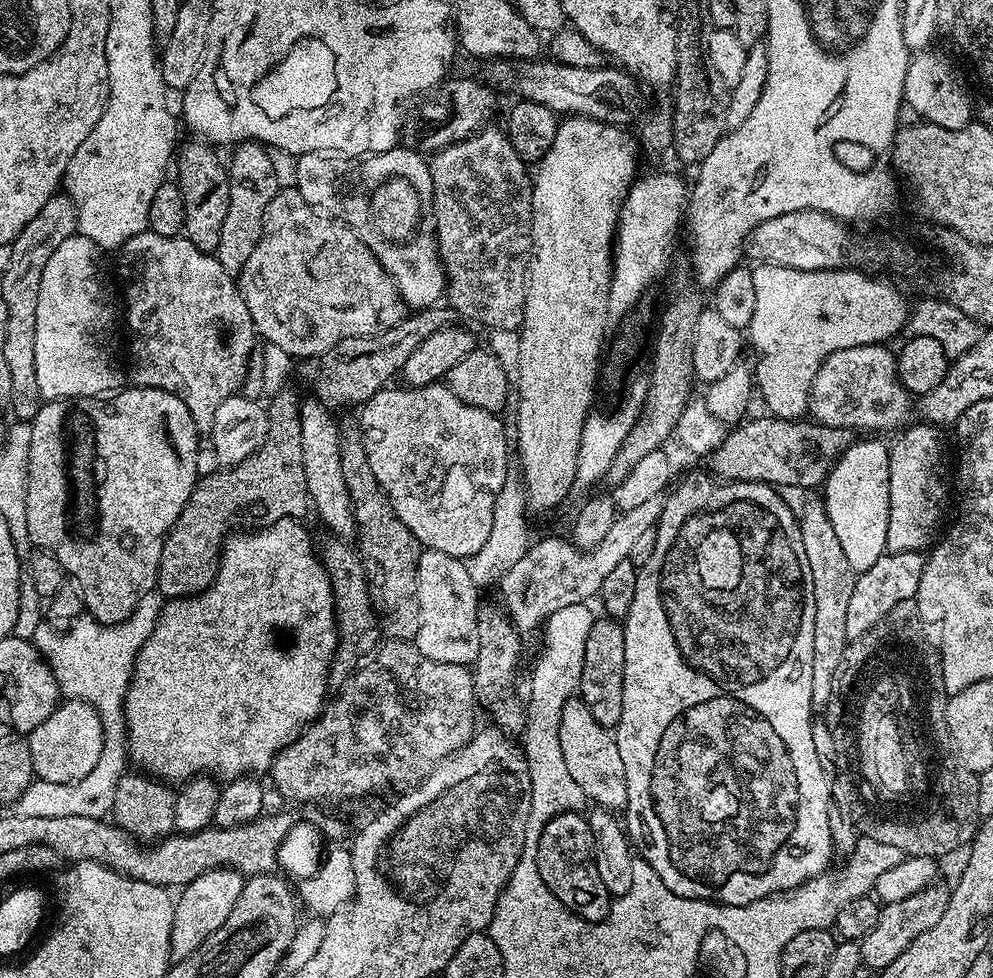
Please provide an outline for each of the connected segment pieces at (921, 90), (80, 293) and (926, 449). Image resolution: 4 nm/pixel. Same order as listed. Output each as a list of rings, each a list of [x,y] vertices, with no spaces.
[[[925,50],[917,52],[909,59],[906,70],[906,82],[904,83],[904,103],[910,109],[917,112],[921,121],[938,126],[946,126],[950,130],[967,128],[974,120],[974,100],[968,97],[968,92],[964,89],[964,84],[960,81],[960,76],[956,73],[956,68],[940,52]]]
[[[79,234],[66,238],[50,254],[46,270],[42,270],[42,286],[38,286],[38,314],[34,334],[34,366],[38,374],[38,390],[45,401],[71,400],[77,396],[93,398],[112,394],[121,387],[120,368],[112,353],[112,335],[116,332],[116,308],[104,297],[100,285],[100,256],[96,244]]]
[[[927,422],[919,423],[913,428],[905,427],[899,433],[901,436],[897,438],[896,445],[893,443],[888,453],[890,518],[886,538],[889,553],[924,552],[937,539],[941,531],[940,523],[944,520],[944,511],[948,508],[950,476],[947,476],[948,468],[944,465],[941,429]]]

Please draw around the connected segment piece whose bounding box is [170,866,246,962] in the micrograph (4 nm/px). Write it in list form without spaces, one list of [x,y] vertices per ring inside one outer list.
[[[221,866],[204,872],[194,878],[194,882],[179,889],[178,899],[175,901],[174,926],[170,932],[173,961],[179,962],[194,954],[194,950],[198,950],[198,946],[202,946],[202,942],[206,942],[206,938],[210,938],[210,934],[214,934],[214,930],[218,930],[222,922],[226,922],[226,918],[230,918],[230,910],[234,910],[242,894],[245,879],[243,872],[229,866]]]

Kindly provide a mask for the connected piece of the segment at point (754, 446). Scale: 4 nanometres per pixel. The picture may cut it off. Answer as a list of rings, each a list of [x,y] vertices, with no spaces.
[[[763,414],[757,420],[752,420],[753,418],[745,419],[743,422],[735,425],[725,435],[724,440],[720,445],[715,448],[715,450],[710,453],[710,461],[712,460],[712,468],[717,472],[719,479],[724,482],[739,482],[741,480],[751,480],[753,484],[771,484],[773,486],[779,486],[781,489],[784,488],[808,488],[804,490],[812,490],[815,486],[823,485],[824,481],[827,479],[829,472],[832,470],[832,465],[836,463],[840,453],[846,451],[854,442],[854,432],[851,428],[826,428],[822,424],[817,424],[815,422],[801,422],[800,420],[782,420],[779,416],[773,416],[771,414]]]

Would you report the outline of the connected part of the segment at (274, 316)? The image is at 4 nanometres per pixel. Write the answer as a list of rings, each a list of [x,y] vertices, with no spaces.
[[[294,186],[281,187],[268,203],[262,238],[258,238],[254,254],[246,258],[244,268],[238,273],[238,291],[250,310],[252,327],[259,339],[282,346],[293,358],[323,357],[338,341],[355,336],[377,336],[400,323],[406,315],[406,305],[396,283],[369,250],[368,241],[343,220],[310,206]]]

